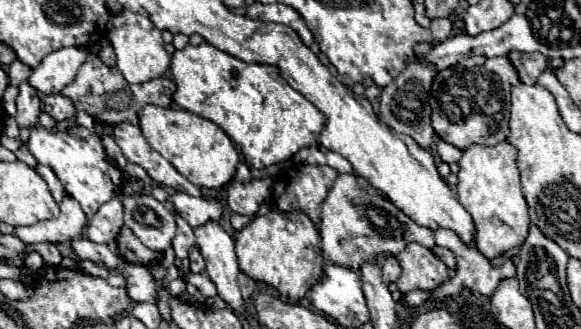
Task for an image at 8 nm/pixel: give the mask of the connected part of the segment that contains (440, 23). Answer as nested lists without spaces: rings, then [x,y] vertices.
[[[433,18],[431,20],[431,34],[435,38],[435,42],[443,42],[451,36],[451,20],[449,18]]]

